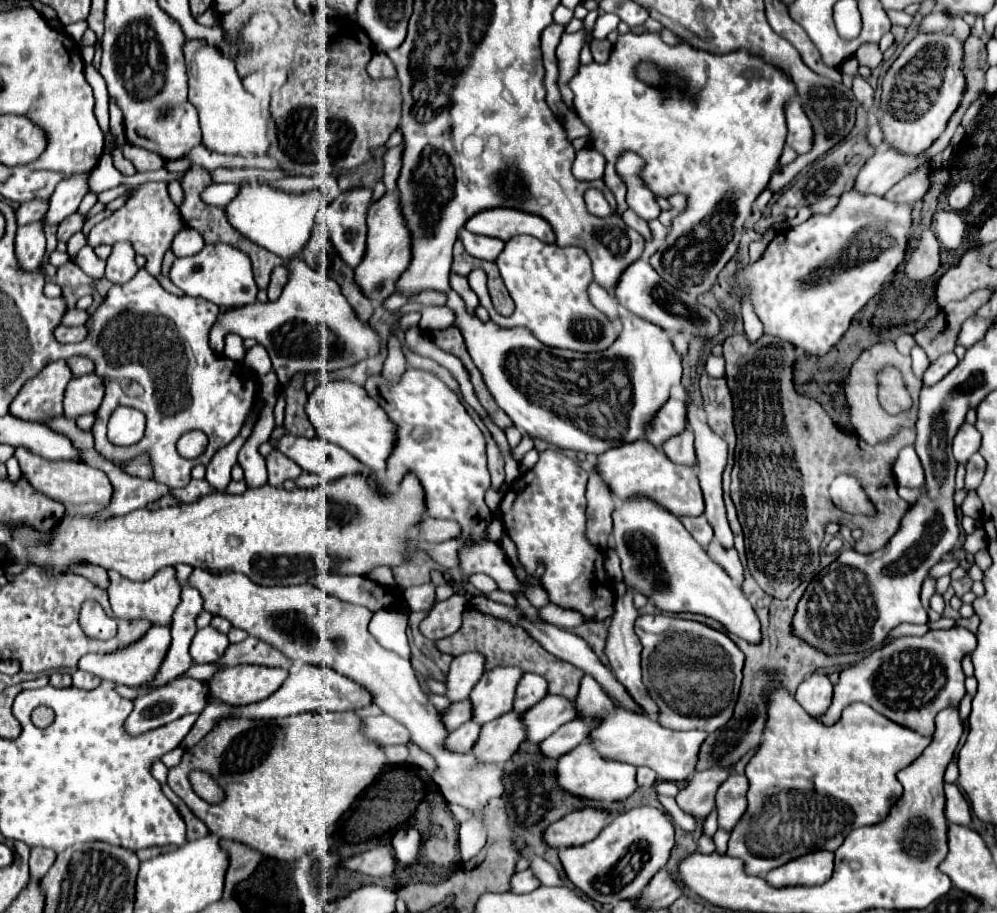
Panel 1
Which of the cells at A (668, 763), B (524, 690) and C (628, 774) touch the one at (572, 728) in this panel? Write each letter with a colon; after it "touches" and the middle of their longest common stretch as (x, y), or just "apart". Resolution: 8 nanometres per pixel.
A: touches (591, 727)
B: apart
C: touches (572, 749)

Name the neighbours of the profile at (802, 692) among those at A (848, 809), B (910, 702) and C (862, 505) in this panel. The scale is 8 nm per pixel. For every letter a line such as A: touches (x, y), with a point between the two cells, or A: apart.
A: touches (804, 709)
B: touches (830, 702)
C: apart

